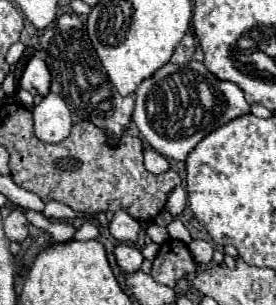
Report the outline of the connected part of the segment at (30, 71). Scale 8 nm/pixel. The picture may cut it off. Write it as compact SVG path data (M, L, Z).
M31 58L25 66L25 72L19 80L19 88L31 92L33 96L47 96L49 94L49 68L43 60Z

